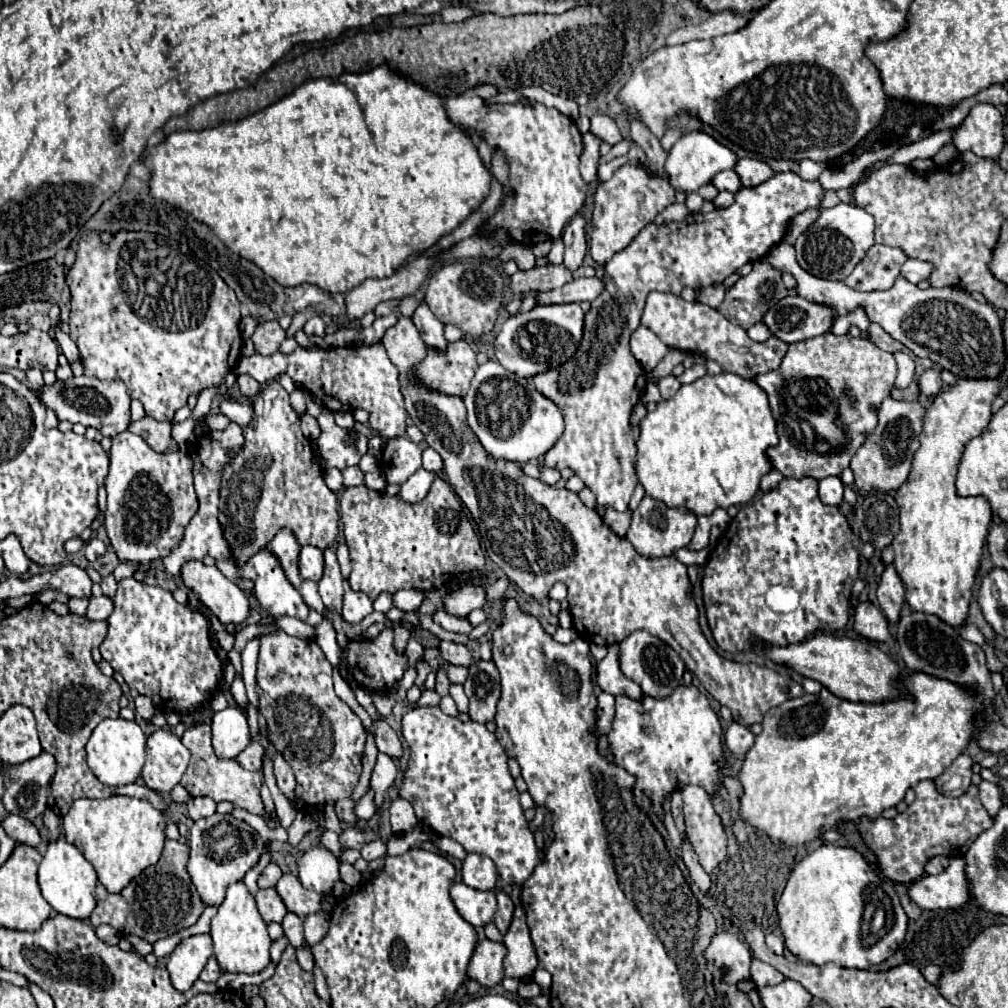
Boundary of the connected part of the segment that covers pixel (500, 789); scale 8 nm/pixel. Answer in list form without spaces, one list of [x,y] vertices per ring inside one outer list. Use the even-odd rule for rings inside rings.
[[[417,707],[407,711],[401,721],[401,733],[409,745],[411,757],[407,769],[403,771],[399,797],[413,805],[419,825],[435,835],[455,839],[467,853],[491,857],[503,881],[521,885],[541,861],[541,853],[537,851],[533,833],[529,831],[527,819],[519,805],[519,791],[515,789],[507,767],[509,757],[497,737],[489,733],[481,723],[463,723],[459,717],[445,715],[441,707]]]

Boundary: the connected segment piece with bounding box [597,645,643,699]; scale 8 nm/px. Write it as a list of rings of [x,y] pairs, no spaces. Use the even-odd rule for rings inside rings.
[[[619,645],[607,647],[607,657],[597,663],[597,683],[603,691],[611,695],[627,695],[629,699],[641,699],[643,691],[637,683],[627,679],[621,671],[619,661]]]

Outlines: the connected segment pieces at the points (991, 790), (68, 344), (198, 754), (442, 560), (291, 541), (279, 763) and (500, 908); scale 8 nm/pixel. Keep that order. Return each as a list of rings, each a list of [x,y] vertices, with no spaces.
[[[981,781],[979,783],[979,799],[981,799],[981,803],[983,803],[983,807],[989,811],[989,815],[997,815],[997,811],[1003,807],[1003,803],[1001,803],[1001,799],[999,799],[999,791],[997,791],[997,787],[993,785],[993,783],[989,783],[989,781]]]
[[[55,325],[55,327],[53,327],[53,331],[55,331],[55,339],[57,339],[59,347],[63,349],[63,355],[67,357],[67,361],[69,361],[69,363],[79,361],[79,351],[77,351],[77,345],[69,339],[69,335],[67,335],[67,333],[63,333],[63,331],[59,329],[59,325]]]
[[[207,723],[195,725],[191,729],[185,731],[183,739],[185,747],[191,753],[191,761],[189,767],[181,779],[181,785],[189,791],[191,797],[211,797],[213,801],[231,801],[235,809],[245,809],[249,813],[255,813],[259,817],[263,817],[263,821],[267,823],[269,829],[277,829],[279,827],[279,819],[275,815],[267,815],[264,811],[263,801],[260,796],[261,777],[258,772],[247,771],[243,769],[235,759],[217,759],[213,747],[211,747],[211,727]]]
[[[437,477],[427,493],[427,497],[421,503],[405,503],[397,495],[389,497],[383,491],[371,491],[365,485],[349,487],[339,493],[339,505],[341,505],[341,521],[345,531],[345,541],[349,547],[351,557],[351,575],[349,585],[353,591],[361,591],[369,595],[371,601],[375,601],[381,593],[397,593],[399,589],[419,589],[419,591],[433,591],[449,583],[453,577],[463,573],[465,569],[479,569],[485,567],[485,557],[479,545],[479,539],[475,535],[475,529],[469,519],[467,507],[461,503],[461,499],[455,495],[455,491],[449,491],[449,483],[441,477]]]
[[[283,529],[275,535],[275,539],[267,545],[267,549],[277,557],[277,561],[281,563],[281,569],[285,571],[285,577],[289,579],[289,583],[293,583],[295,589],[301,587],[301,575],[297,569],[297,555],[299,555],[299,545],[293,537],[291,531]]]
[[[277,753],[273,759],[273,771],[275,771],[275,779],[277,779],[277,787],[289,797],[295,799],[295,775],[293,775],[293,767],[287,763],[287,759]]]
[[[495,891],[495,895],[497,895],[497,913],[495,913],[493,923],[495,923],[497,929],[505,935],[507,929],[509,929],[511,917],[513,917],[513,901],[511,901],[509,895],[503,893],[503,891]]]

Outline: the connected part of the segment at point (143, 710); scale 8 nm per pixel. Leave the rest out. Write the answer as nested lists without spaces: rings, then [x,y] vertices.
[[[139,695],[139,697],[135,699],[135,711],[137,711],[143,719],[147,719],[147,721],[157,713],[157,709],[155,709],[153,703],[151,703],[151,699],[149,699],[149,697],[143,697],[143,695]]]

